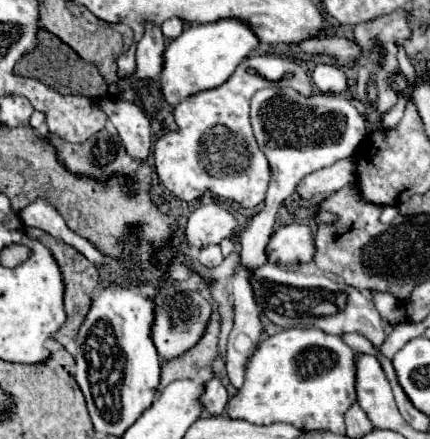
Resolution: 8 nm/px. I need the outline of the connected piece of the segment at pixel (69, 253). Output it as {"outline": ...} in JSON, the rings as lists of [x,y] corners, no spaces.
{"outline":[[[26,229],[26,235],[28,235],[30,239],[38,239],[44,247],[48,247],[48,249],[52,251],[52,255],[54,255],[54,259],[56,259],[60,271],[62,271],[62,281],[64,281],[64,287],[66,287],[66,295],[64,295],[66,323],[54,333],[54,341],[58,341],[60,345],[66,345],[70,339],[76,337],[78,327],[80,327],[80,323],[84,321],[84,317],[86,317],[86,313],[88,313],[88,309],[90,309],[90,295],[92,295],[92,291],[98,287],[98,283],[100,283],[98,271],[96,271],[94,263],[90,263],[80,251],[76,251],[76,249],[70,247],[70,245],[66,245],[64,241],[58,241],[58,239],[54,239],[52,235],[48,235],[48,233],[40,231],[40,229]]]}

